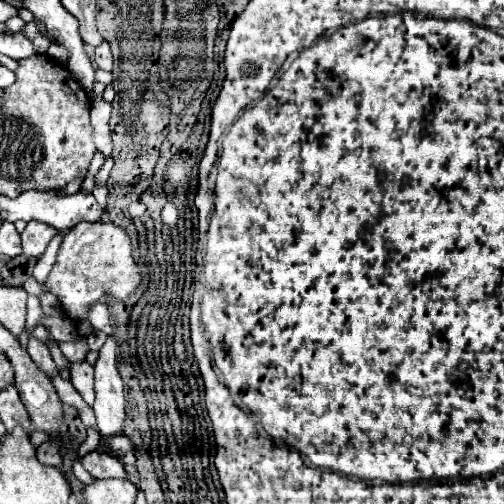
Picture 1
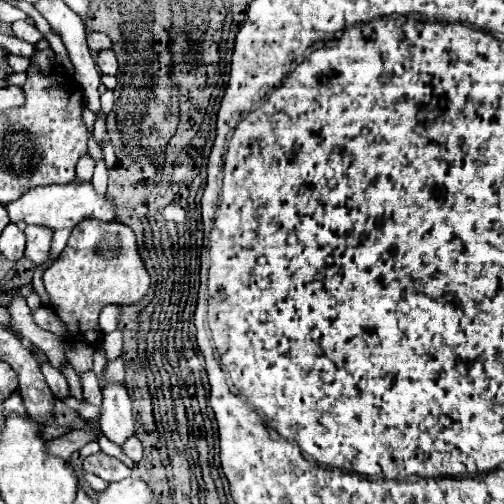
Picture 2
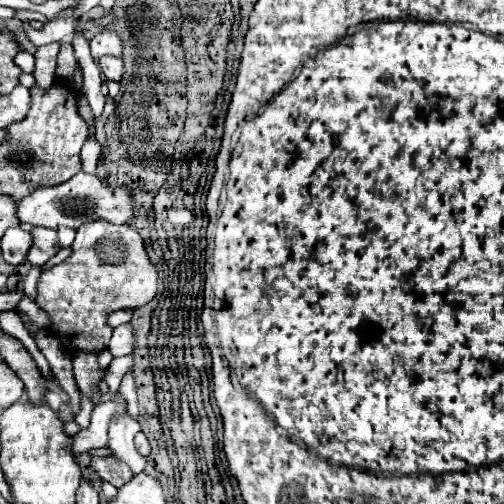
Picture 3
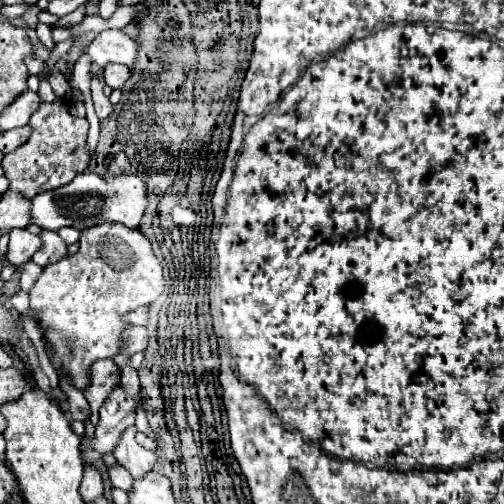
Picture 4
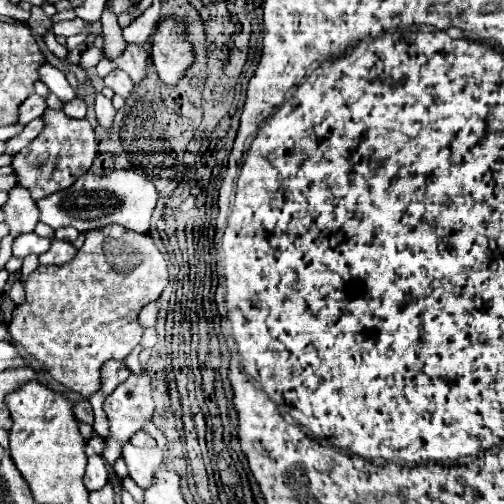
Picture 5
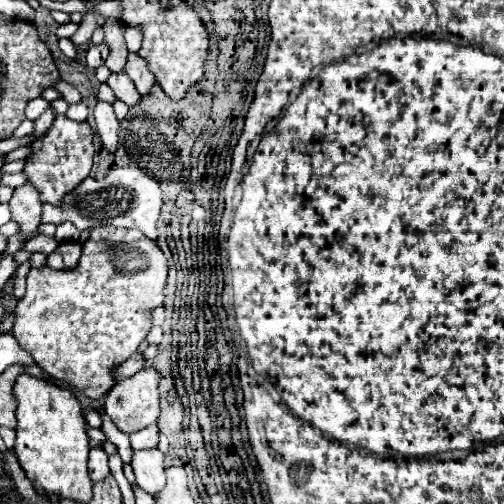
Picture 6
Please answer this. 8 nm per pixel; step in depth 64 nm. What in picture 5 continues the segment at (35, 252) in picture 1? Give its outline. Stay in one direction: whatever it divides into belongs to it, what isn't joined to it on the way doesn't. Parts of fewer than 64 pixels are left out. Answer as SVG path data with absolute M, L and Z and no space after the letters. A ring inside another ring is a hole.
M52 240L52 248L44 254L40 254L40 264L66 264L68 260L72 260L72 256L76 256L76 248L70 242L60 242L60 240Z

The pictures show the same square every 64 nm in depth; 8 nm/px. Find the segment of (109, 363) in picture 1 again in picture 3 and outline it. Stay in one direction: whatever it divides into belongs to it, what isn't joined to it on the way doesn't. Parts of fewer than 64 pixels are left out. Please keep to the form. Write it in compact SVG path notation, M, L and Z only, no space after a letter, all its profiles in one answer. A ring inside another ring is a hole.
M122 324L114 328L112 340L110 340L110 352L112 356L126 356L136 350L136 334L132 324ZM128 412L122 416L116 416L110 422L110 430L108 430L108 436L110 436L108 448L118 460L122 460L132 470L132 474L144 472L148 464L148 458L142 456L134 444L134 436L138 432L140 432L140 426L138 422L134 422L134 418Z

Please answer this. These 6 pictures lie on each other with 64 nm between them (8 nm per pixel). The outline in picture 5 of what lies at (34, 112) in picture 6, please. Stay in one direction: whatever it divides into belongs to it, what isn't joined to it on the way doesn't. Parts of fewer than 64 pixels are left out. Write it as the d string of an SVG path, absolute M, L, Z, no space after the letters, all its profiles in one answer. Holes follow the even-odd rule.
M32 94L32 96L30 96L26 102L22 102L22 106L20 106L20 124L28 124L28 122L32 122L34 118L42 116L46 108L48 108L48 106L46 106L46 100L40 98L38 94Z

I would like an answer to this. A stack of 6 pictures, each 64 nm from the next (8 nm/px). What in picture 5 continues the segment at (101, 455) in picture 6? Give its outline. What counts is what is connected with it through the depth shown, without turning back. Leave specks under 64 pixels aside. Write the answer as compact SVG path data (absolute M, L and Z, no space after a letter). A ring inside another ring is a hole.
M92 454L88 456L88 466L86 466L86 476L84 476L84 484L90 492L100 490L108 480L108 468L106 462L100 454Z

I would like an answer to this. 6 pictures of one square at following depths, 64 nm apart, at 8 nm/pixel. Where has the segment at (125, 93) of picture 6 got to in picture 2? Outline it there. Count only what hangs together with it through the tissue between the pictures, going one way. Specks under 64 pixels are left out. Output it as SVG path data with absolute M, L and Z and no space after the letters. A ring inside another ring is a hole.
M104 50L96 56L96 64L100 66L100 70L104 74L110 74L110 76L116 76L118 74L118 60L116 60L116 54L112 50Z

